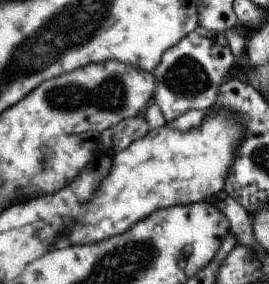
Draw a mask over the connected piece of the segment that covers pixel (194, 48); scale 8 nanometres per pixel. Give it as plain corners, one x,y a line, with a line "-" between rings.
197,25
187,36
183,36
175,46
161,54
159,64
151,74
155,78
153,103
157,104
164,120
171,122
189,109
207,110
215,104
219,86
236,60
221,31
208,31

